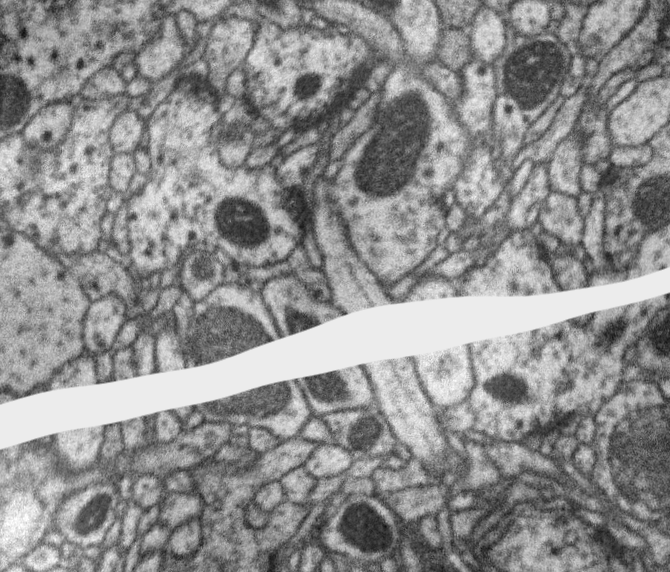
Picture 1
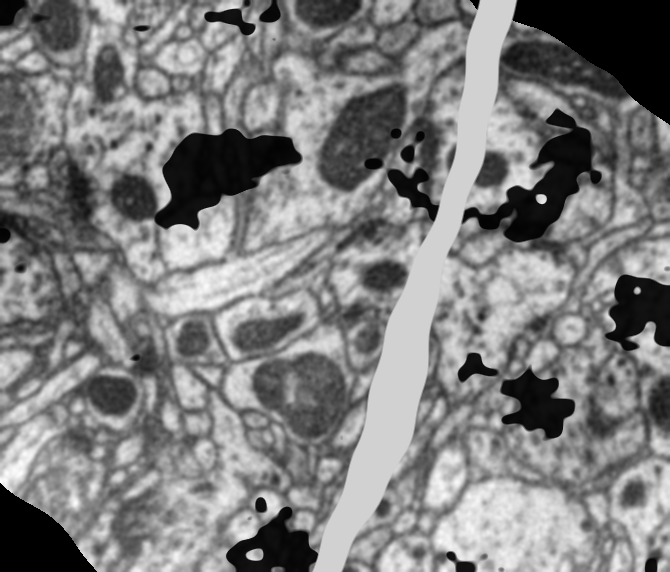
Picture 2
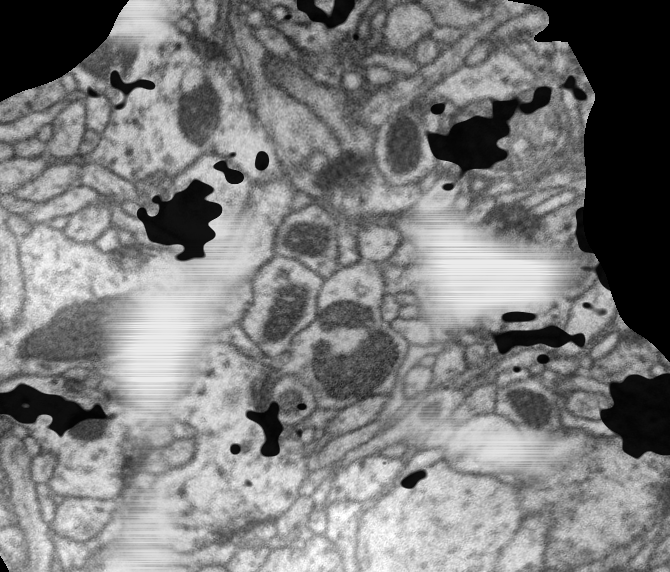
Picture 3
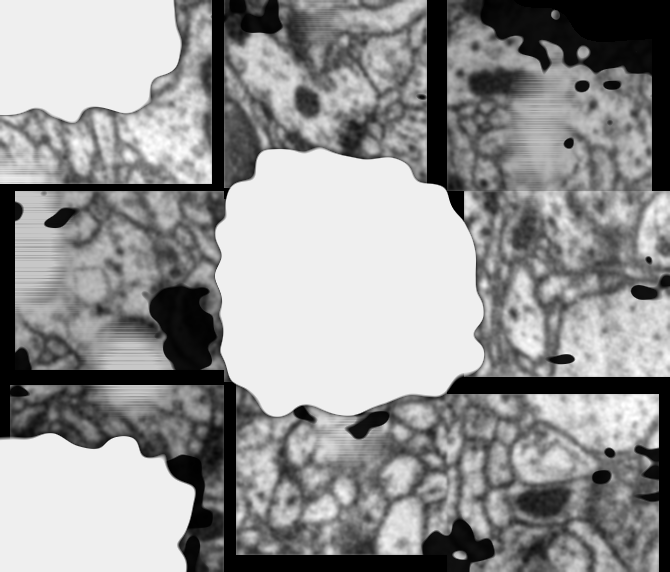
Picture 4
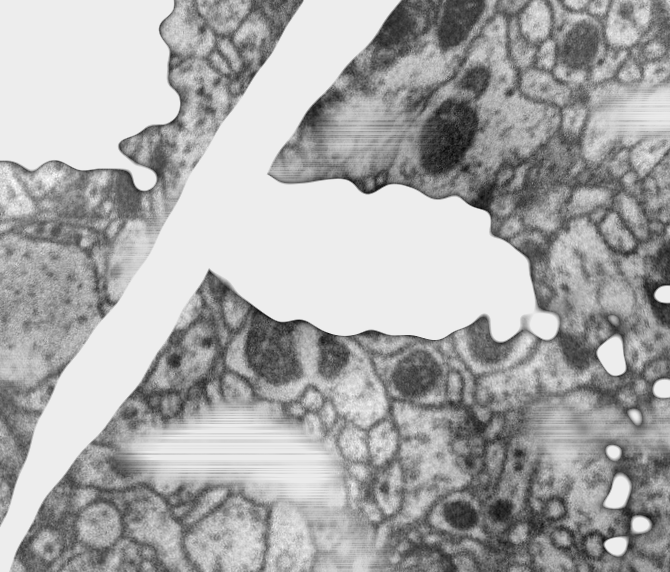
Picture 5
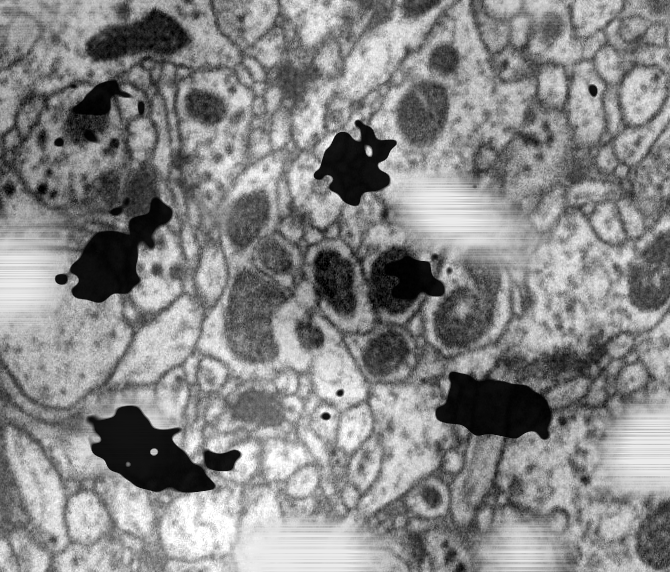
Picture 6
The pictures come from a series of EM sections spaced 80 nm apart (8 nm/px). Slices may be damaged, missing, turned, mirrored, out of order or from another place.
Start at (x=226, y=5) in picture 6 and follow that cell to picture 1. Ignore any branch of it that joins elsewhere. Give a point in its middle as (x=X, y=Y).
(x=229, y=41)

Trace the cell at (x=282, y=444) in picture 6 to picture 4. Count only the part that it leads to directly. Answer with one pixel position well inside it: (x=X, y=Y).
(x=398, y=475)

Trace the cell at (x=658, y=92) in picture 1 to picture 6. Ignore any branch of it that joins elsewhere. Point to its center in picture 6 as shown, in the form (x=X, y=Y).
(x=643, y=93)

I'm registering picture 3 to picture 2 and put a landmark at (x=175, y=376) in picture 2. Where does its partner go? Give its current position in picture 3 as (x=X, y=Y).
(x=363, y=222)

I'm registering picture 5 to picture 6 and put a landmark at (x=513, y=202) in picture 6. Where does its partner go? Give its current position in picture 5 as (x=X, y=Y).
(x=527, y=210)

